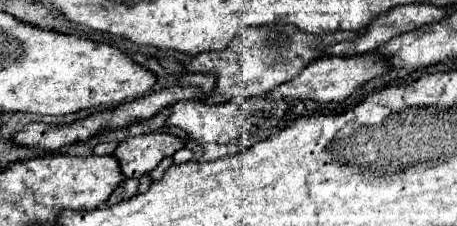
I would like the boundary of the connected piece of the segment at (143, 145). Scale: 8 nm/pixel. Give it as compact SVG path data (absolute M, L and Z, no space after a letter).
M146 133L124 139L114 155L122 163L126 177L142 177L150 173L162 159L172 157L178 149L184 148L184 141L168 133Z

